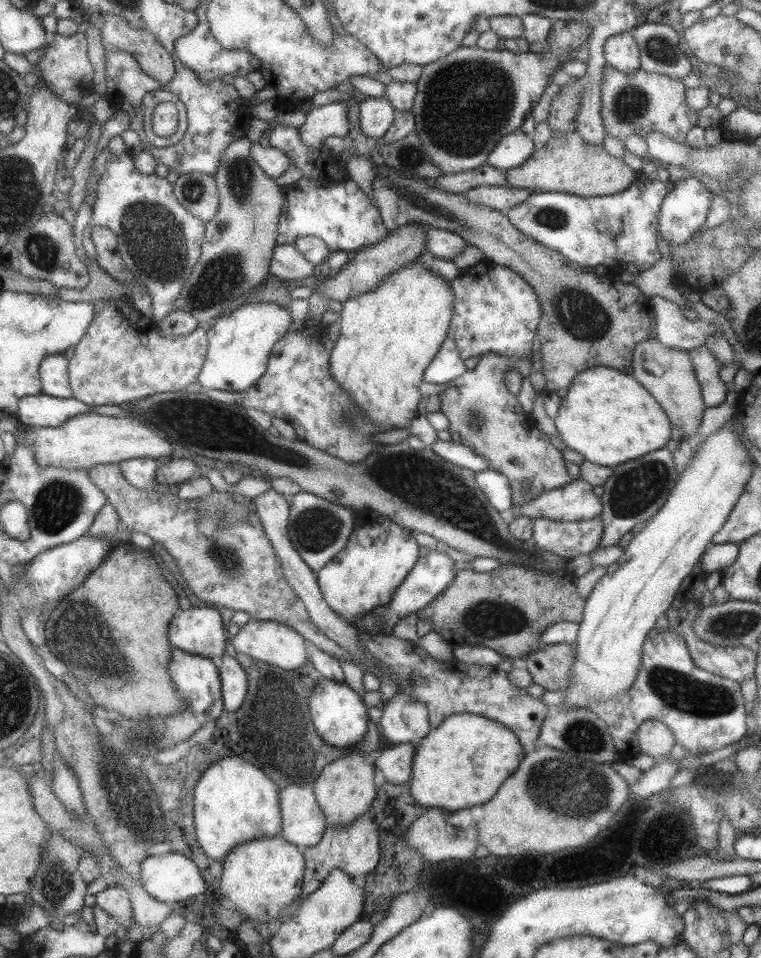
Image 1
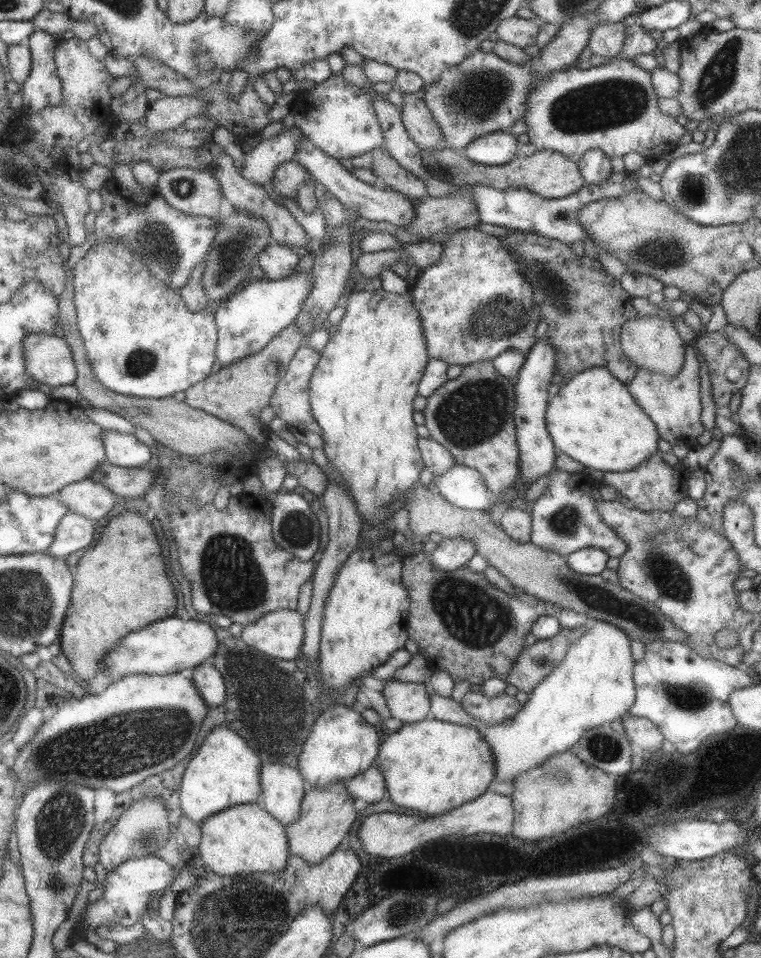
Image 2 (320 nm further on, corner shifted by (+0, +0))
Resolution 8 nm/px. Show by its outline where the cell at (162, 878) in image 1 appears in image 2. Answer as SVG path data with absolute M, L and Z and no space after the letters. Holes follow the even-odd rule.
M157 855L123 861L106 872L105 884L102 888L103 894L101 894L101 898L85 907L85 913L82 914L84 920L93 930L104 922L131 926L147 914L151 900L153 900L152 896L156 892L169 889L176 871L177 869L169 866Z

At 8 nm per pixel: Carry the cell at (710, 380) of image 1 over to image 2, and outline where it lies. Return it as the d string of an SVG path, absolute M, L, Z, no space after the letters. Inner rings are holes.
M686 345L684 348L682 365L676 375L668 377L661 373L649 372L648 370L638 368L635 376L626 384L626 387L629 394L633 397L633 401L639 404L639 408L641 408L643 414L646 414L647 418L655 425L659 438L669 442L675 451L688 450L688 446L695 444L695 438L701 436L703 427L701 426L701 421L699 421L699 412L701 411L699 398L699 362L697 361L696 353L689 345Z

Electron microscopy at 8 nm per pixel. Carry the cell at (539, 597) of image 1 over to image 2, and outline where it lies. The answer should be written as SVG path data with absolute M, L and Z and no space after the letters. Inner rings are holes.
M403 546L392 550L401 557L401 584L408 594L409 609L405 618L408 639L417 644L418 653L425 658L427 666L433 672L445 671L453 683L481 684L489 678L505 679L509 674L514 660L522 651L522 644L531 626L539 616L557 617L562 610L559 606L537 599L525 600L521 595L509 596L499 587L485 579L483 572L471 571L469 567L444 571L430 563L430 556L421 547Z

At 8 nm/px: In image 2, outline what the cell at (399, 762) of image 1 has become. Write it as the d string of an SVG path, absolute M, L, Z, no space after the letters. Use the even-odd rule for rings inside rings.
M375 764L342 783L358 805L364 802L379 802L386 791L384 780Z

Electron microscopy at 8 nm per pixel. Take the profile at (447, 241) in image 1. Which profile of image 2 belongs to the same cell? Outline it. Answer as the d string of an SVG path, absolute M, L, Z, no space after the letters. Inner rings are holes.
M306 137L303 138L303 142L297 146L297 152L293 156L293 161L299 164L310 176L317 180L317 183L321 184L325 191L331 193L335 199L339 200L339 203L347 210L355 211L358 216L362 216L367 220L376 220L377 222L389 222L396 226L403 226L407 224L414 215L413 206L407 197L401 195L396 191L391 191L387 188L377 188L375 185L365 184L361 182L355 176L352 176L340 162L321 152L319 148L316 148Z

